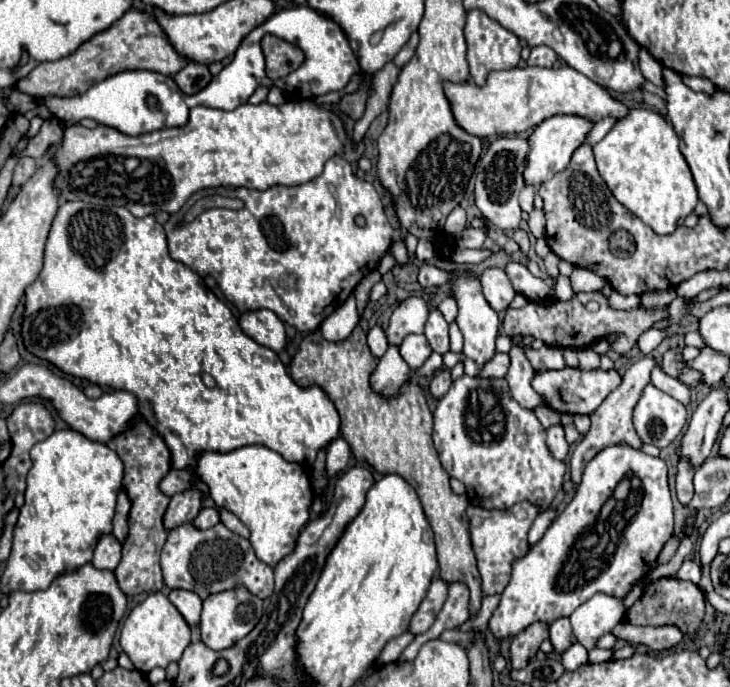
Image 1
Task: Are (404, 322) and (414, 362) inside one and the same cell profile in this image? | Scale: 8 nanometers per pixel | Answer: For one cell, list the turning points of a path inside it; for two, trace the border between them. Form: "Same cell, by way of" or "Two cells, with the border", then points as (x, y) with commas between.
Two cells, with the border (399, 347), (403, 343), (403, 340), (409, 334), (424, 334)

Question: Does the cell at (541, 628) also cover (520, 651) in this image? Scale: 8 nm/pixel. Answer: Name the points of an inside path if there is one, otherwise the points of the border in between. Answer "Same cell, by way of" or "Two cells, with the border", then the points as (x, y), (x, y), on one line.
Same cell, by way of (531, 640)

